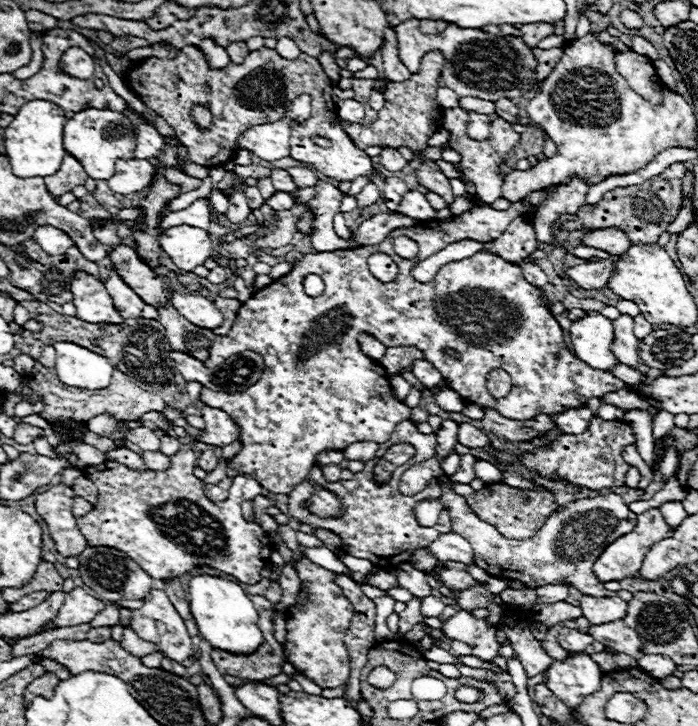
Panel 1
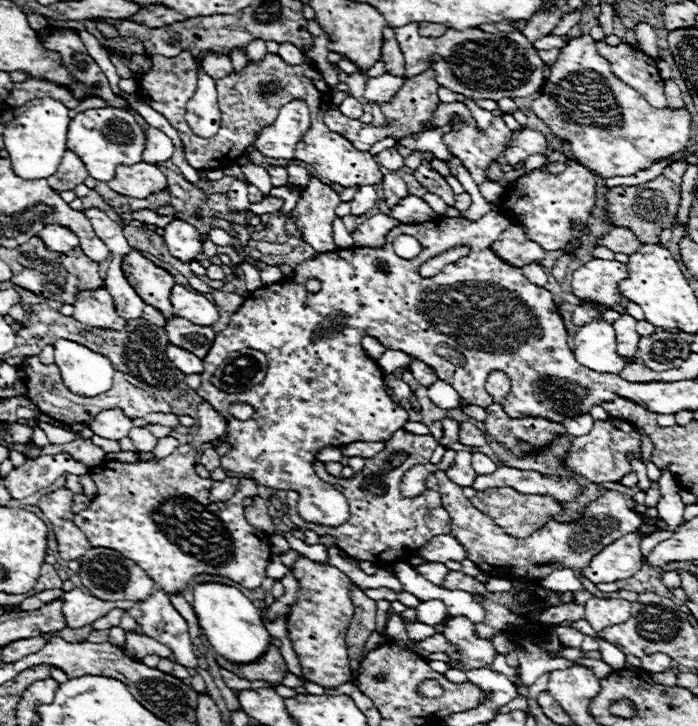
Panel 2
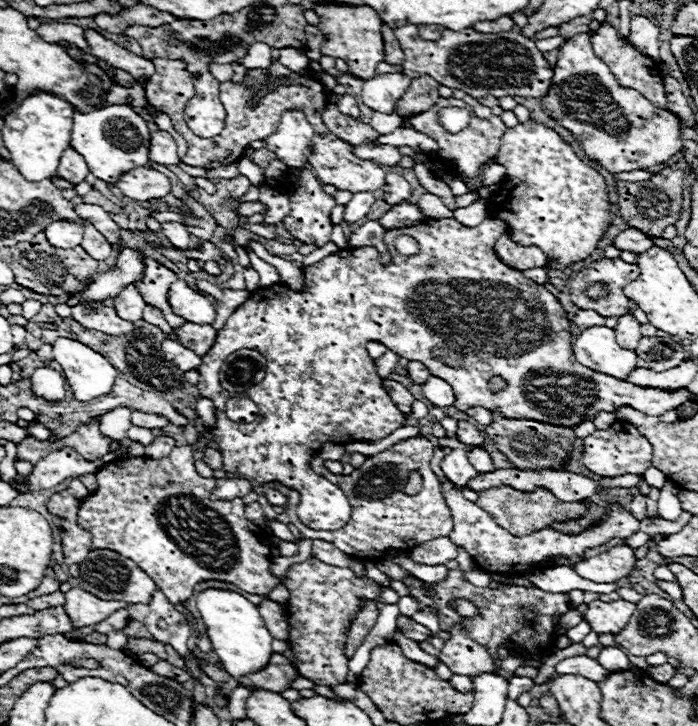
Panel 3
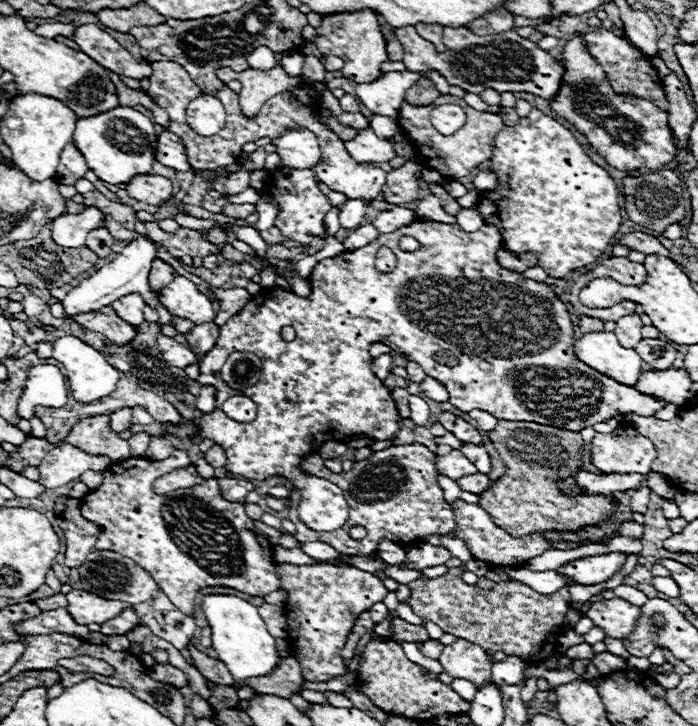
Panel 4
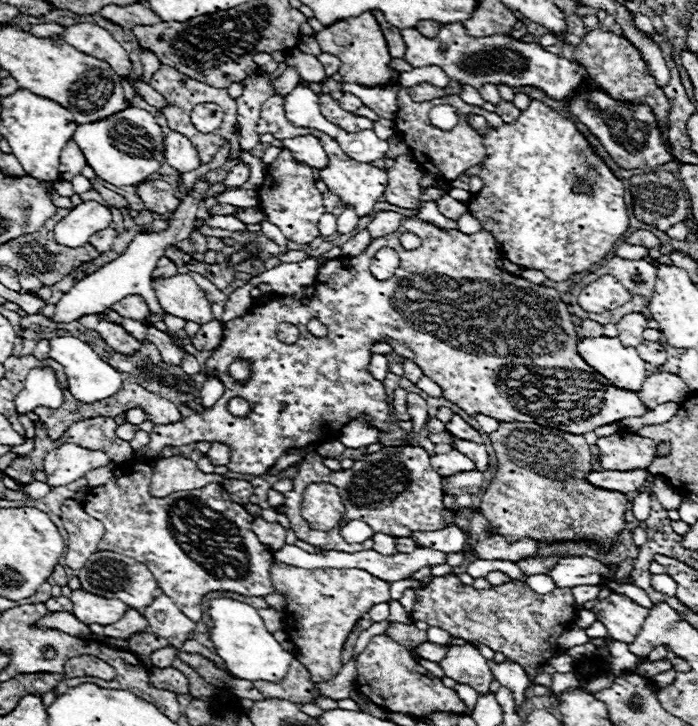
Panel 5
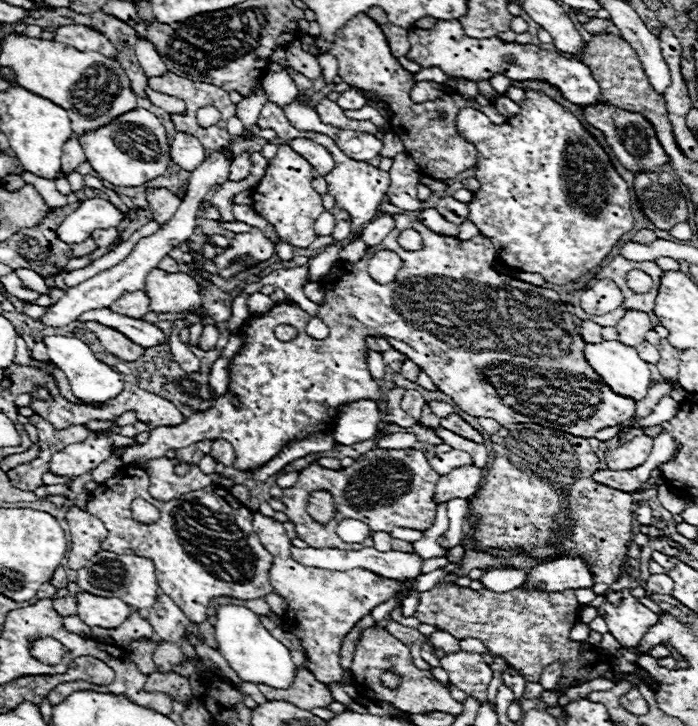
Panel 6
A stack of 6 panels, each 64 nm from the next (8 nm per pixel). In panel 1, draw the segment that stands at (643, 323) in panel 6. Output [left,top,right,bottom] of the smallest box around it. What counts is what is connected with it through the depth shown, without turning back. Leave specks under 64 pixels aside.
[612,314,640,368]

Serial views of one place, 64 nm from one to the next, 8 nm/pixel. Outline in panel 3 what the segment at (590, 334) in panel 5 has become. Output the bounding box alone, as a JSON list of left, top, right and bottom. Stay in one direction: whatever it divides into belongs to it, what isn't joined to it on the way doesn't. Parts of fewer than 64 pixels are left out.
[572,310,604,330]

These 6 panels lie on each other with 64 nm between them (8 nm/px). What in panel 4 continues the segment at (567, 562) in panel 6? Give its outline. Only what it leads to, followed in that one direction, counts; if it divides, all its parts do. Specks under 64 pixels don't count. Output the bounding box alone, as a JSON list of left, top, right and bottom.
[558,552,628,584]

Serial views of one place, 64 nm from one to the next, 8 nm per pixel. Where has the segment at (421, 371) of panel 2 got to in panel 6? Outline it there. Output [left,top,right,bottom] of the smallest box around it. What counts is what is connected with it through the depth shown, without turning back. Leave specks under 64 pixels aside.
[400,360,420,382]

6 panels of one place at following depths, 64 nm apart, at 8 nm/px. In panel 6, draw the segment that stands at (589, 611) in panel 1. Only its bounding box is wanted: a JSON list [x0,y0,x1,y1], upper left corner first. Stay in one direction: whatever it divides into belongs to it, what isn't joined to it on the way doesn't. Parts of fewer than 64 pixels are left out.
[598,590,658,646]

